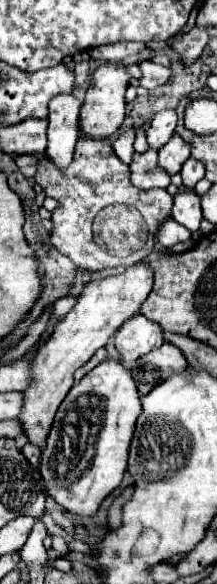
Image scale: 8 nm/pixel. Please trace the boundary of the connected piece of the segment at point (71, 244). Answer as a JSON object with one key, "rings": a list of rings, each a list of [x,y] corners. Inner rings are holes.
{"rings":[[[80,137],[76,143],[74,159],[64,173],[58,171],[48,161],[48,157],[44,157],[38,163],[38,173],[34,179],[48,197],[54,197],[60,201],[60,207],[52,213],[52,223],[54,223],[54,233],[50,237],[52,245],[60,253],[70,257],[80,269],[88,269],[88,271],[102,271],[102,269],[116,269],[116,267],[126,269],[142,261],[152,251],[160,223],[164,223],[164,219],[170,219],[170,213],[172,213],[174,197],[168,195],[164,189],[150,189],[150,191],[136,189],[130,183],[128,165],[116,157],[116,153],[112,151],[112,145],[108,145],[106,141]],[[108,203],[128,203],[128,205],[136,203],[136,209],[144,215],[150,229],[148,247],[144,247],[144,251],[136,251],[136,255],[112,255],[108,251],[100,251],[100,247],[92,243],[92,219],[96,217],[96,211],[98,213],[100,207],[108,207]]]}

